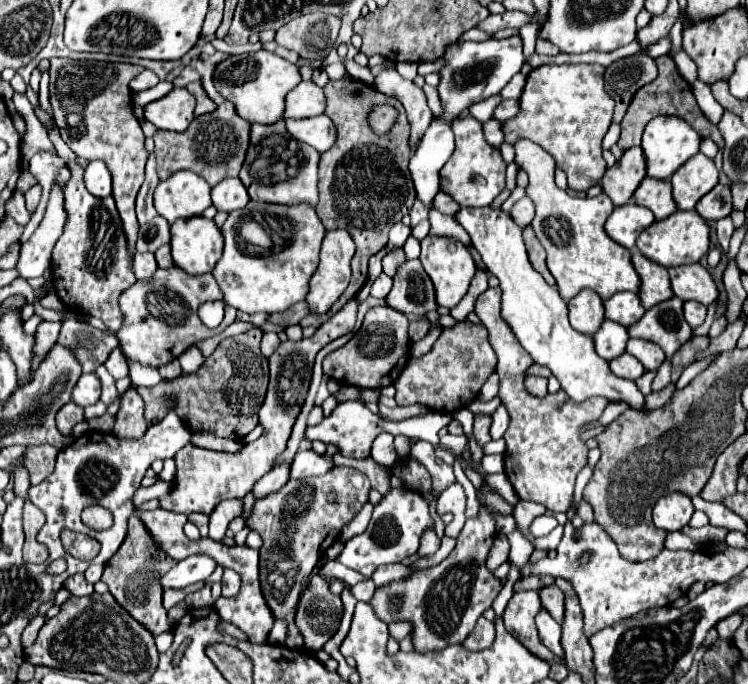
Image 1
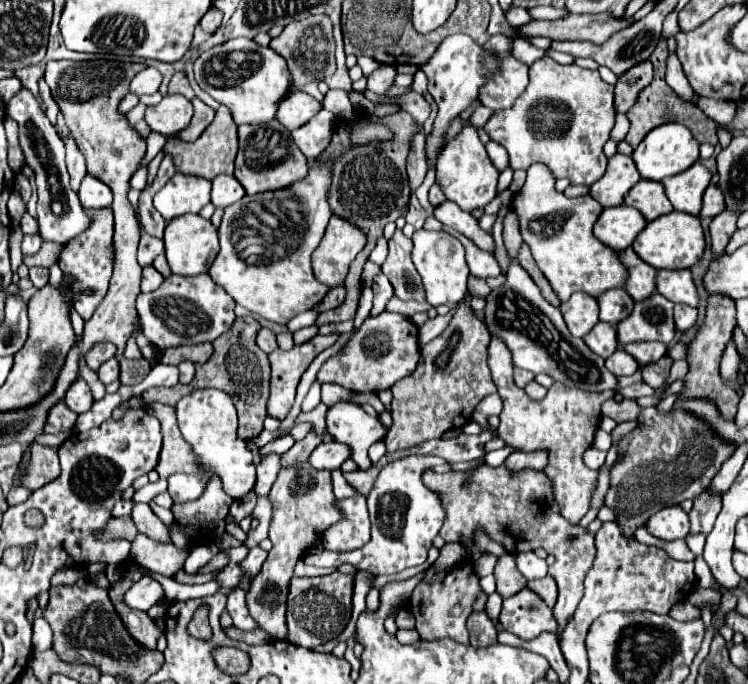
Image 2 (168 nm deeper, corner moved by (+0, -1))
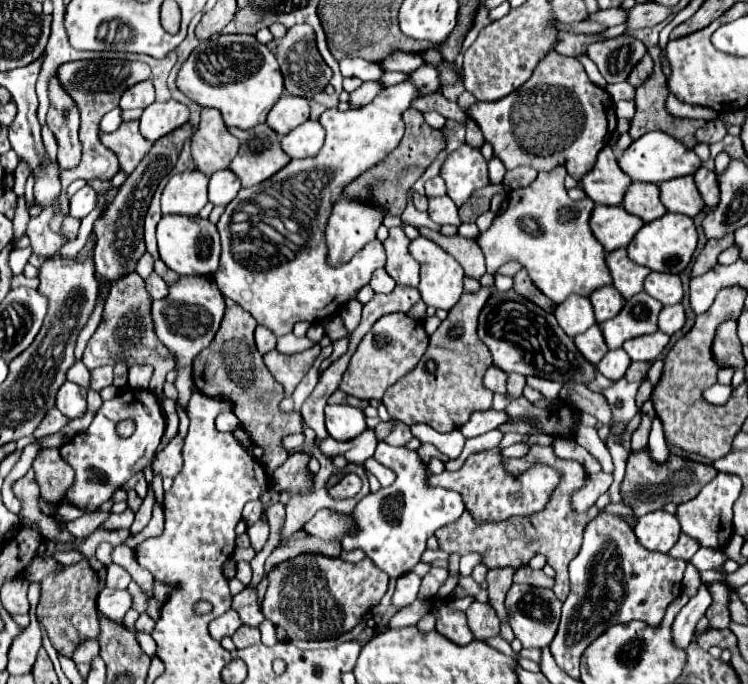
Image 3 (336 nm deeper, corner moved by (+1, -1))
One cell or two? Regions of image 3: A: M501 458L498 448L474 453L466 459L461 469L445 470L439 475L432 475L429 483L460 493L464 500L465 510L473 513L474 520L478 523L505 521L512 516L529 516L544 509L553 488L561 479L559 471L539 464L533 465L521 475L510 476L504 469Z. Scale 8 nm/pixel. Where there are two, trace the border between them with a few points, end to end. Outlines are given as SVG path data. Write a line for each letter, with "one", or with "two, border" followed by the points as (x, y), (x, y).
A: one

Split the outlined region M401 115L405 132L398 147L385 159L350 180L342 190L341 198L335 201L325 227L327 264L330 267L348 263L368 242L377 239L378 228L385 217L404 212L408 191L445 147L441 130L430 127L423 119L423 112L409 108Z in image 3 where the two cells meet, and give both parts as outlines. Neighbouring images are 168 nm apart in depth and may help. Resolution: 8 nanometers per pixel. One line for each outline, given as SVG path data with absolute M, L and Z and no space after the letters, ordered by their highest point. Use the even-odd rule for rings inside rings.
M409 108L401 115L405 124L405 132L398 147L393 149L385 159L350 180L341 194L341 198L345 200L357 201L359 204L384 212L385 217L398 216L404 212L408 191L436 159L439 151L445 147L445 137L441 130L430 127L423 119L423 112Z
M337 199L325 227L328 266L336 268L345 265L368 242L377 239L378 228L383 224L384 218L384 212L379 212L376 208L359 204L357 201Z

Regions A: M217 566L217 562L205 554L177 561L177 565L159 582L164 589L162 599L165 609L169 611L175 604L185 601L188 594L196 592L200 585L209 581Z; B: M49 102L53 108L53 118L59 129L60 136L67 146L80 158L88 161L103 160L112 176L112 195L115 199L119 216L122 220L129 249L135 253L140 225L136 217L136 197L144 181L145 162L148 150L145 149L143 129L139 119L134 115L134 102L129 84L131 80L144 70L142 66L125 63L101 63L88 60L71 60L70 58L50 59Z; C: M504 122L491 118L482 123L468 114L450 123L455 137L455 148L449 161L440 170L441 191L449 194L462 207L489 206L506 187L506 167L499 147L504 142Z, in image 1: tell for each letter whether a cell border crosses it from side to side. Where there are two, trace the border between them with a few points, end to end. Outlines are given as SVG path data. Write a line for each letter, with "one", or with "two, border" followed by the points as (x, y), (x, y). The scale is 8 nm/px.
A: two, border (200, 584), (195, 582), (181, 588), (169, 587), (164, 589)
B: one
C: two, border (483, 123), (482, 131), (484, 138), (498, 149)

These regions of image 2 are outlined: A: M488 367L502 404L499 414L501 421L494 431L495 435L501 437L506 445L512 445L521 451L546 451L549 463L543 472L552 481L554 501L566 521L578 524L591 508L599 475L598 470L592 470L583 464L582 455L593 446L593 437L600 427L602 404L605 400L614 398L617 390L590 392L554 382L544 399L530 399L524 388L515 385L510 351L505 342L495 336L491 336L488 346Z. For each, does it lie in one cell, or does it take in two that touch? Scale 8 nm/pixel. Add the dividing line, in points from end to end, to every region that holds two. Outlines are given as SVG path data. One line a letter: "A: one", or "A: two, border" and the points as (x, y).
A: one

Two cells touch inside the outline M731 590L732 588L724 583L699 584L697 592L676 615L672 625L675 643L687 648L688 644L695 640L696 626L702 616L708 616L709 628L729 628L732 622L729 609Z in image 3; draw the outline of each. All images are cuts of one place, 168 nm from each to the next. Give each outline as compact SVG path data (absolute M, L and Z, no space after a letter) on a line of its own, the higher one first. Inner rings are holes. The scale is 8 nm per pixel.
M705 582L699 584L697 592L682 607L672 625L672 637L676 644L679 644L682 648L687 648L688 644L695 640L698 621L700 621L702 616L705 616L712 600L713 594L710 585Z
M711 583L713 600L707 609L705 616L708 616L709 628L723 629L729 628L732 622L730 613L730 600L732 588L724 583Z

